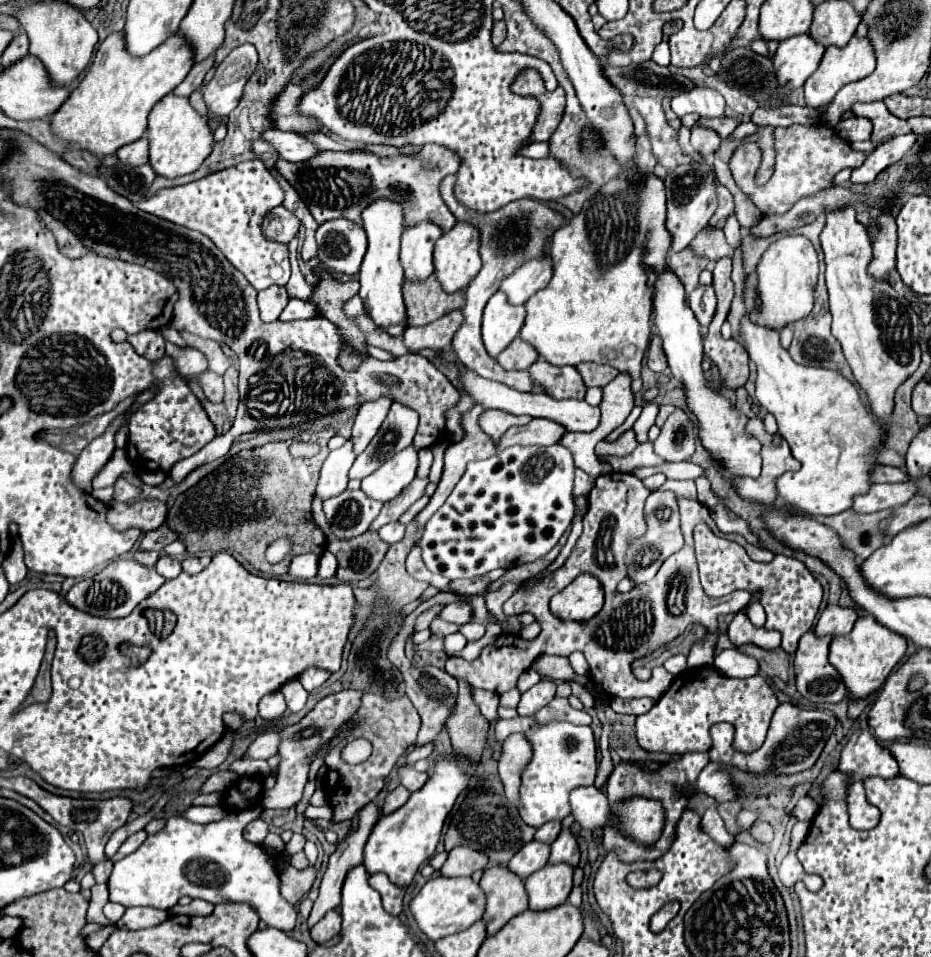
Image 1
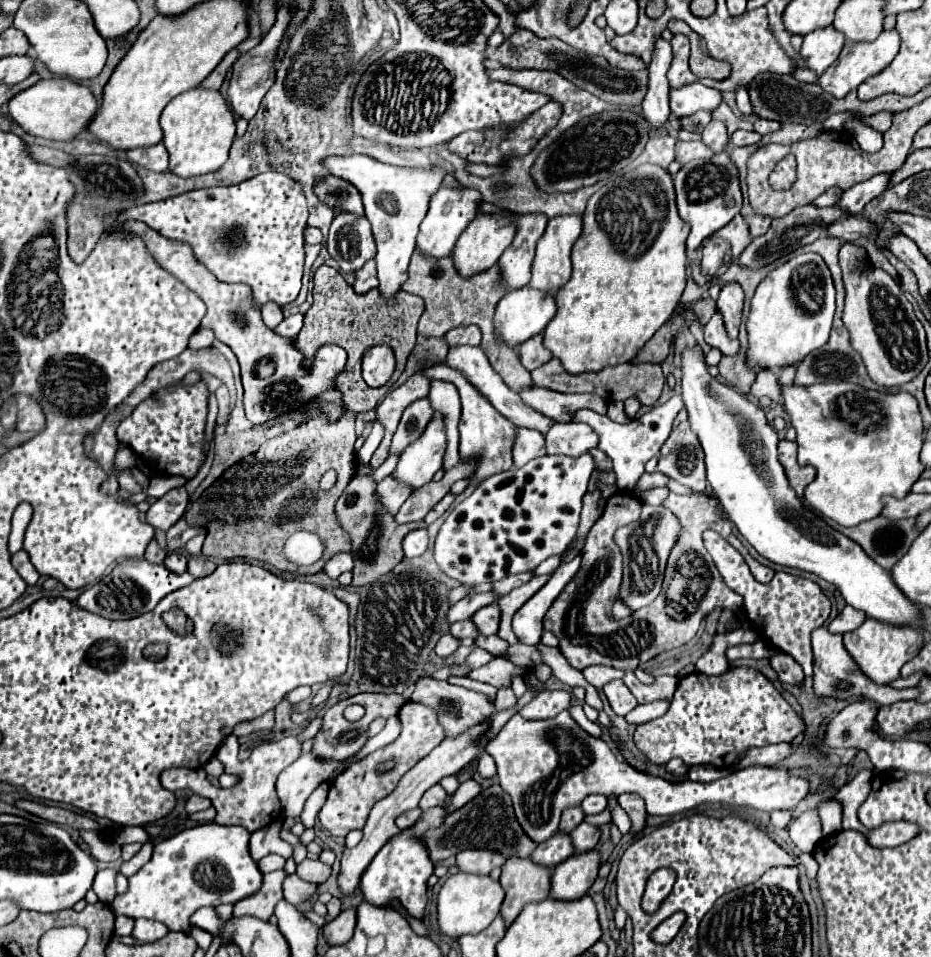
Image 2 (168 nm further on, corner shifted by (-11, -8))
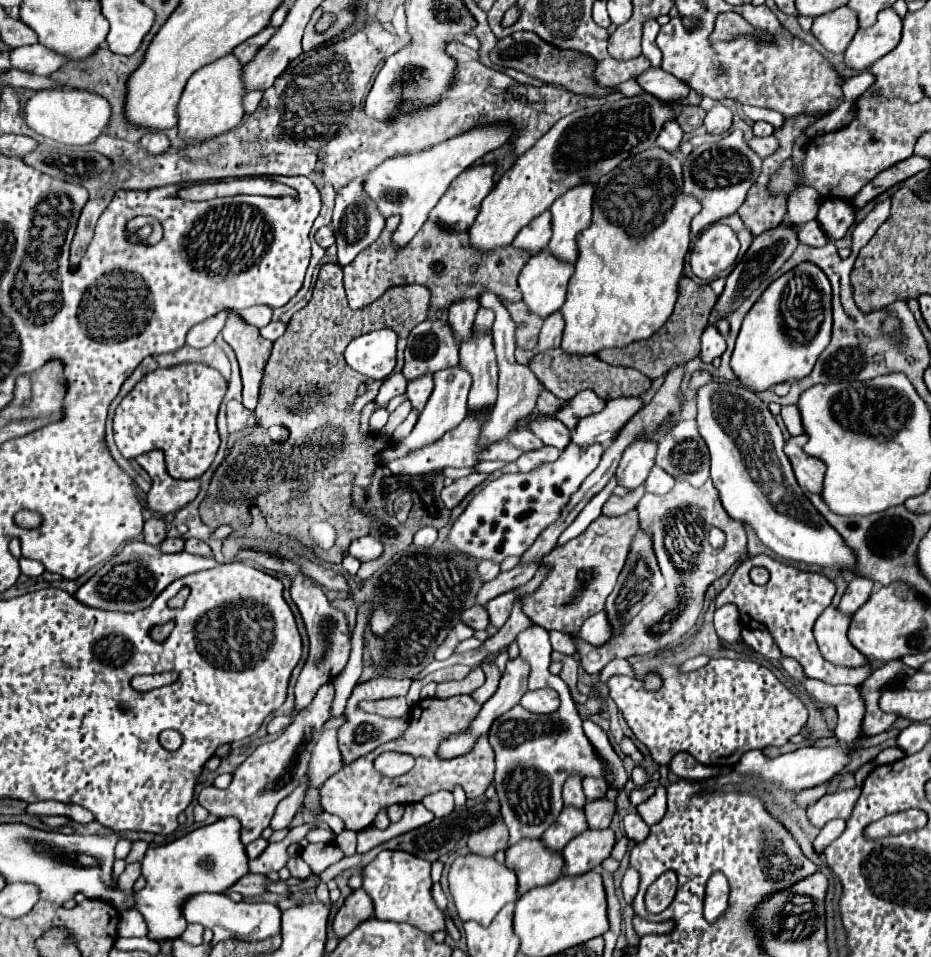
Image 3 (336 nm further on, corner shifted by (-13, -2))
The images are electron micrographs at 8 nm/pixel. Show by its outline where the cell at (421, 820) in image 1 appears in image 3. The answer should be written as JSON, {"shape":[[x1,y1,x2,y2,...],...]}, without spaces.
{"shape":[[383,851,377,855,375,861,371,861,365,869,365,881,363,889,371,895,375,903,375,915,383,921,399,921,399,923,411,923,417,929,433,935,435,931,445,929,443,911,435,905,431,897,431,863,423,861,419,857,407,855,405,851]]}

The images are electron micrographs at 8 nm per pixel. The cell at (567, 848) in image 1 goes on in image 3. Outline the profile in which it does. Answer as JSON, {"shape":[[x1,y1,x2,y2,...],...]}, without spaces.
{"shape":[[607,797,585,803,585,815,587,815,589,827,609,827,613,813,615,813,615,803,609,801]]}

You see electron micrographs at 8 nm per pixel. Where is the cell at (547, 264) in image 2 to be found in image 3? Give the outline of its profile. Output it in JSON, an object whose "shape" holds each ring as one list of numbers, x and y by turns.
{"shape":[[579,183,567,189,551,205,553,237,551,237,549,247,565,263,577,261,577,255,579,255,577,235,579,231,587,229,591,223,593,193,595,193,593,183]]}

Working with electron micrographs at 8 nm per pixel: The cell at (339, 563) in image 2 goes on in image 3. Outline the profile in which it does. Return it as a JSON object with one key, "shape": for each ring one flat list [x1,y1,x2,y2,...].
{"shape":[[367,535,367,537,359,537,351,543,349,547,349,555,357,557,359,561,371,561,371,559,379,559,379,555,383,553,383,543,377,541,375,537]]}

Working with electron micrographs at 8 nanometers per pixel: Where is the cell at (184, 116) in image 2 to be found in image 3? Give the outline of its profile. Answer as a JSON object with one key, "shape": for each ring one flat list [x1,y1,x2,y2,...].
{"shape":[[227,55,203,69,199,69,197,73,191,75,191,79,187,81,187,87,181,95,179,101,179,139,185,141,187,145,195,145,195,143,203,143,209,141,213,137,219,137,221,133,227,133,229,129,237,127,243,119,243,95,245,91,245,83,243,83,243,65,239,63,239,59,235,55]]}

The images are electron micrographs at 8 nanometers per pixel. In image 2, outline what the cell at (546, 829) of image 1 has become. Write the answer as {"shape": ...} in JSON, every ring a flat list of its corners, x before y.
{"shape":[[565,809,565,813,561,815,559,831,561,833,571,833,583,821,583,817,585,817,585,813,581,809]]}

